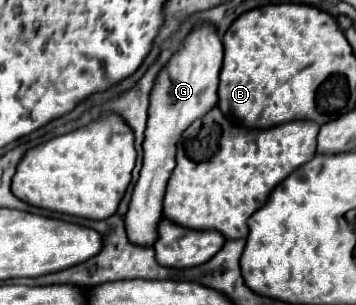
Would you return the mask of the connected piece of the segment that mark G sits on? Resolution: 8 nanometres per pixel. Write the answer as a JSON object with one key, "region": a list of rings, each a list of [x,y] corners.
{"region":[[[200,25],[196,27],[184,41],[184,47],[170,59],[170,63],[160,71],[156,85],[152,89],[150,95],[150,109],[148,109],[148,127],[144,133],[144,165],[140,169],[140,179],[134,187],[132,193],[132,201],[128,205],[128,213],[124,217],[124,225],[126,225],[126,235],[130,237],[130,241],[134,241],[136,245],[154,245],[158,239],[158,223],[162,219],[162,199],[164,199],[164,191],[166,191],[166,183],[174,171],[176,165],[176,149],[174,145],[178,143],[178,137],[198,119],[204,117],[210,109],[214,109],[218,95],[218,75],[222,69],[222,41],[216,33],[216,27],[212,25]]]}

